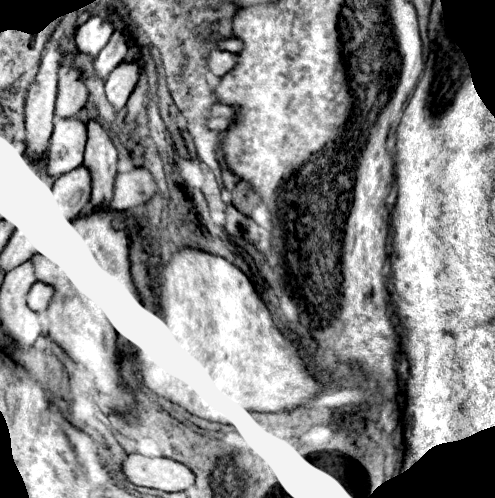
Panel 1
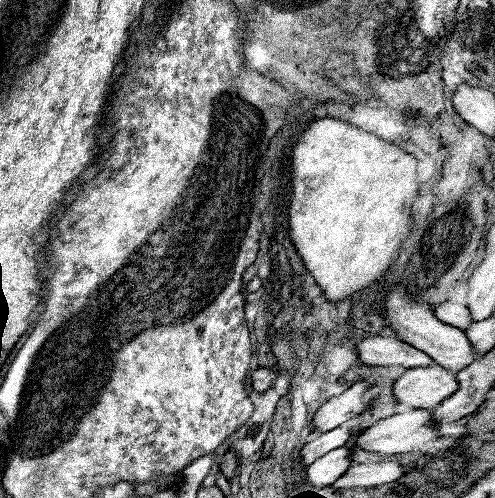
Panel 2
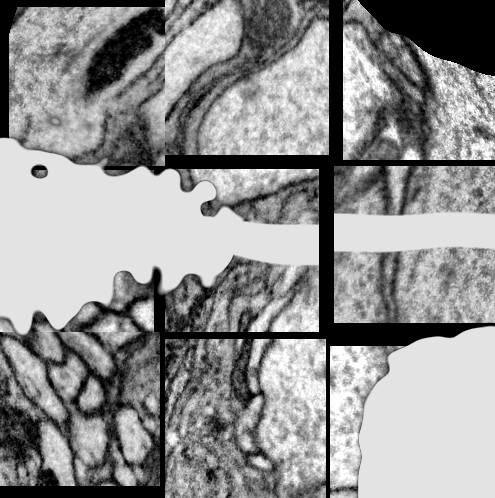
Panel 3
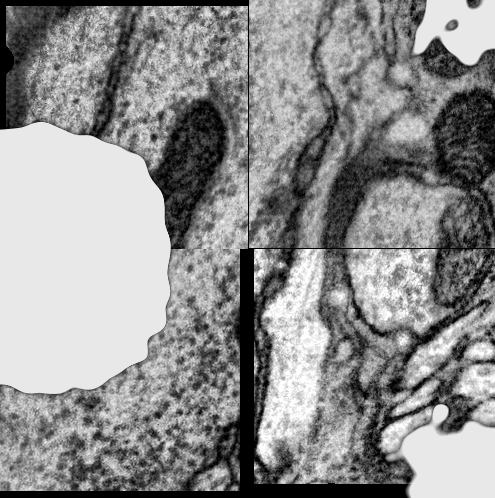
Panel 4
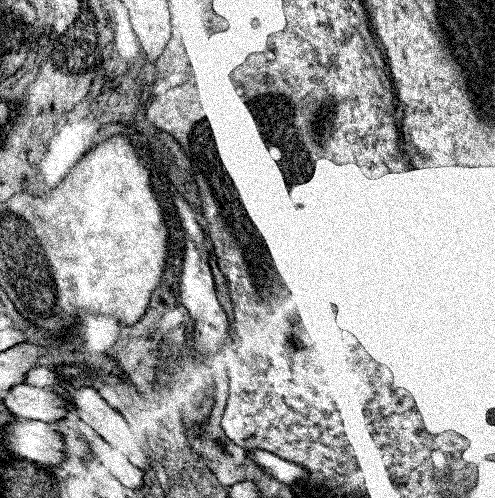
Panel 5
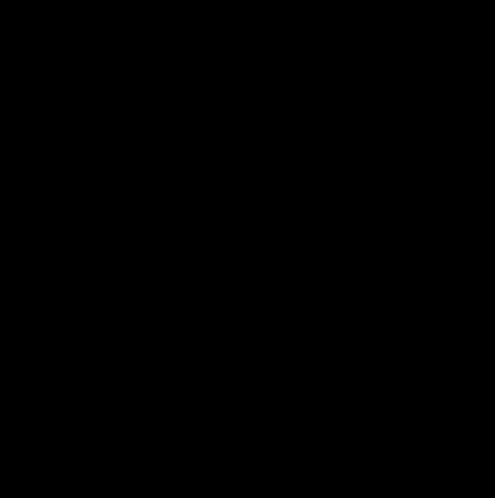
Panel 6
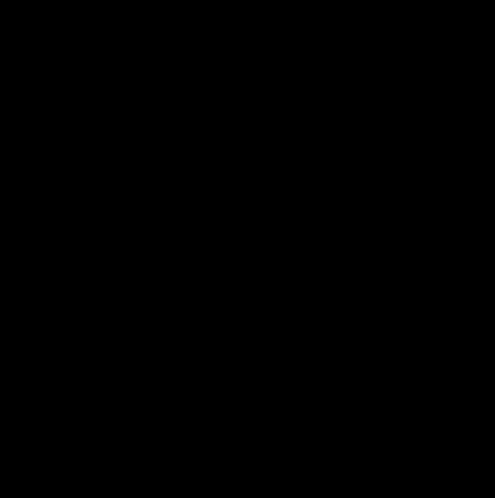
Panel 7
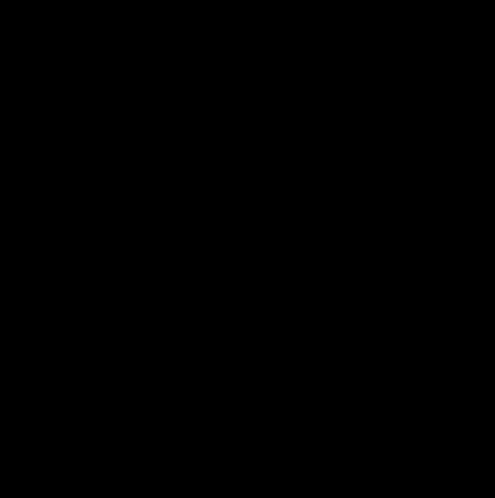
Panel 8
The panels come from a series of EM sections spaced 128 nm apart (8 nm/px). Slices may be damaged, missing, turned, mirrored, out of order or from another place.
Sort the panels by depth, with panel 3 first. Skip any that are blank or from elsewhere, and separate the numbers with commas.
3, 1, 2, 5, 4

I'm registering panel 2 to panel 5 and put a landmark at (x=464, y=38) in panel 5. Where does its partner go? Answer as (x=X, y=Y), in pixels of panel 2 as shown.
(x=42, y=32)

